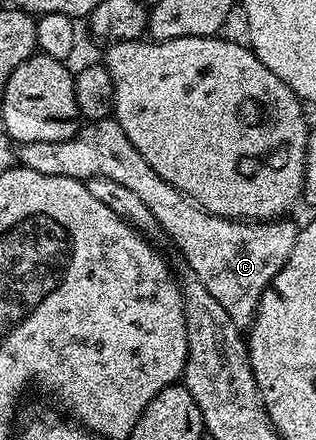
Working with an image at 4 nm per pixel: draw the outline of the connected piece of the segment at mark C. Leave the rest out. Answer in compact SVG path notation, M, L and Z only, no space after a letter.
M114 117L80 125L79 131L69 140L22 143L17 150L17 162L45 176L69 176L80 180L108 177L129 188L149 208L156 227L175 241L193 277L205 286L240 328L250 327L265 288L273 276L285 268L300 232L298 225L287 222L291 220L256 222L218 218L216 214L207 213L149 168L145 156L133 148L129 136L125 136L125 128L121 128Z

